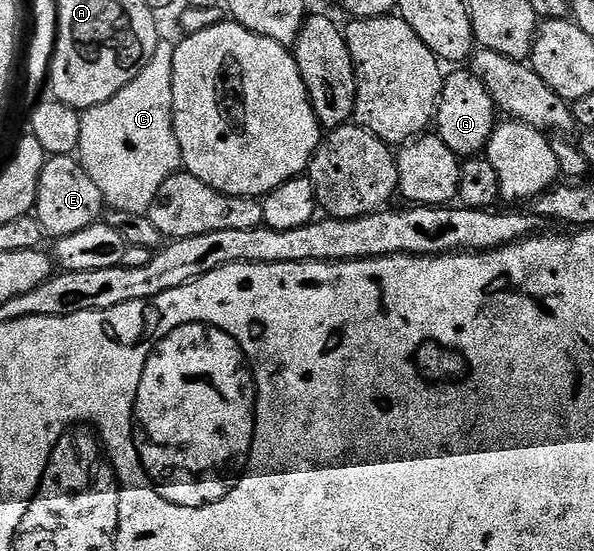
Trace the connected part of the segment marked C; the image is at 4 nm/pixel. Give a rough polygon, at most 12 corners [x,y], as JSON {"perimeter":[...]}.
{"perimeter":[[172,48],[81,115],[78,159],[113,212],[181,171]]}

